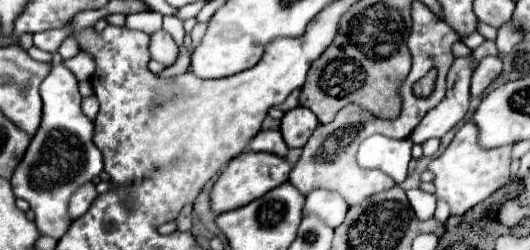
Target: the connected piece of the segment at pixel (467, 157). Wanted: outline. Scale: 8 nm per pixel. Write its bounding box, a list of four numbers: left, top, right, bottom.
[429,122,511,214]

